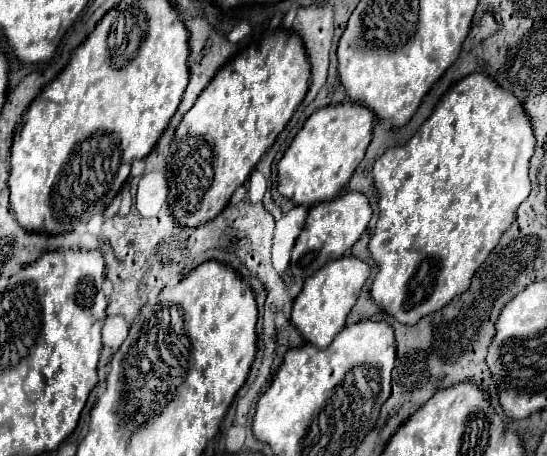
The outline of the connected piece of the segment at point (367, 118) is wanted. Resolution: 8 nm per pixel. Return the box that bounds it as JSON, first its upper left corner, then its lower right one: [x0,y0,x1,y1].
[278,103,374,205]

